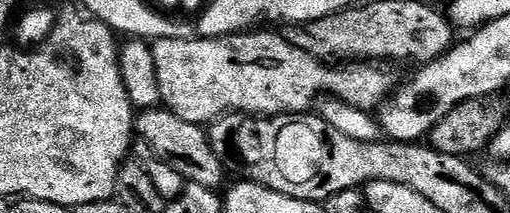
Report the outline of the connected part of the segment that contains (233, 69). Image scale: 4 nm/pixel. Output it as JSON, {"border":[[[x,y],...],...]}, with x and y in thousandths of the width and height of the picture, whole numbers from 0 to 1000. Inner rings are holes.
{"border":[[[504,146],[498,164],[433,164],[427,183],[420,174],[376,174],[363,183],[349,174],[343,183],[310,183],[298,207],[300,268],[304,277],[304,324],[308,329],[308,376],[322,498],[331,521],[349,540],[359,568],[392,587],[408,587],[422,559],[431,559],[435,540],[449,531],[471,531],[498,549],[541,549],[547,540],[596,540],[608,516],[614,479],[620,488],[631,455],[651,455],[655,469],[669,469],[680,498],[692,498],[700,516],[731,531],[741,516],[763,465],[767,413],[763,418],[763,371],[745,333],[739,305],[647,305],[643,291],[629,291],[614,263],[606,263],[594,230],[580,225],[565,202],[561,169],[533,164],[527,146]]]}

